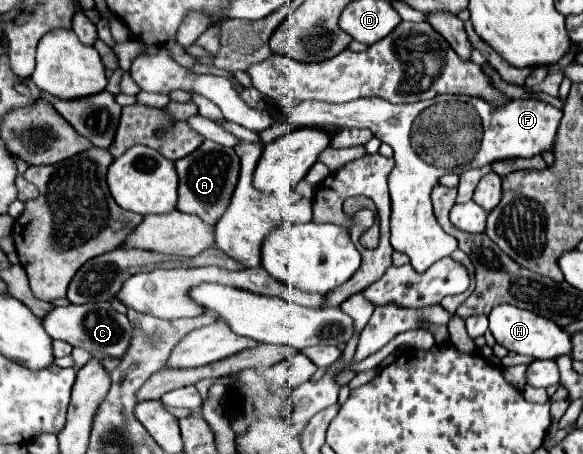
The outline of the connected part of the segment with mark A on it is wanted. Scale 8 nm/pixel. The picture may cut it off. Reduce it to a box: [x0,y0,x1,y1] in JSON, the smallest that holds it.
[175,141,239,225]

